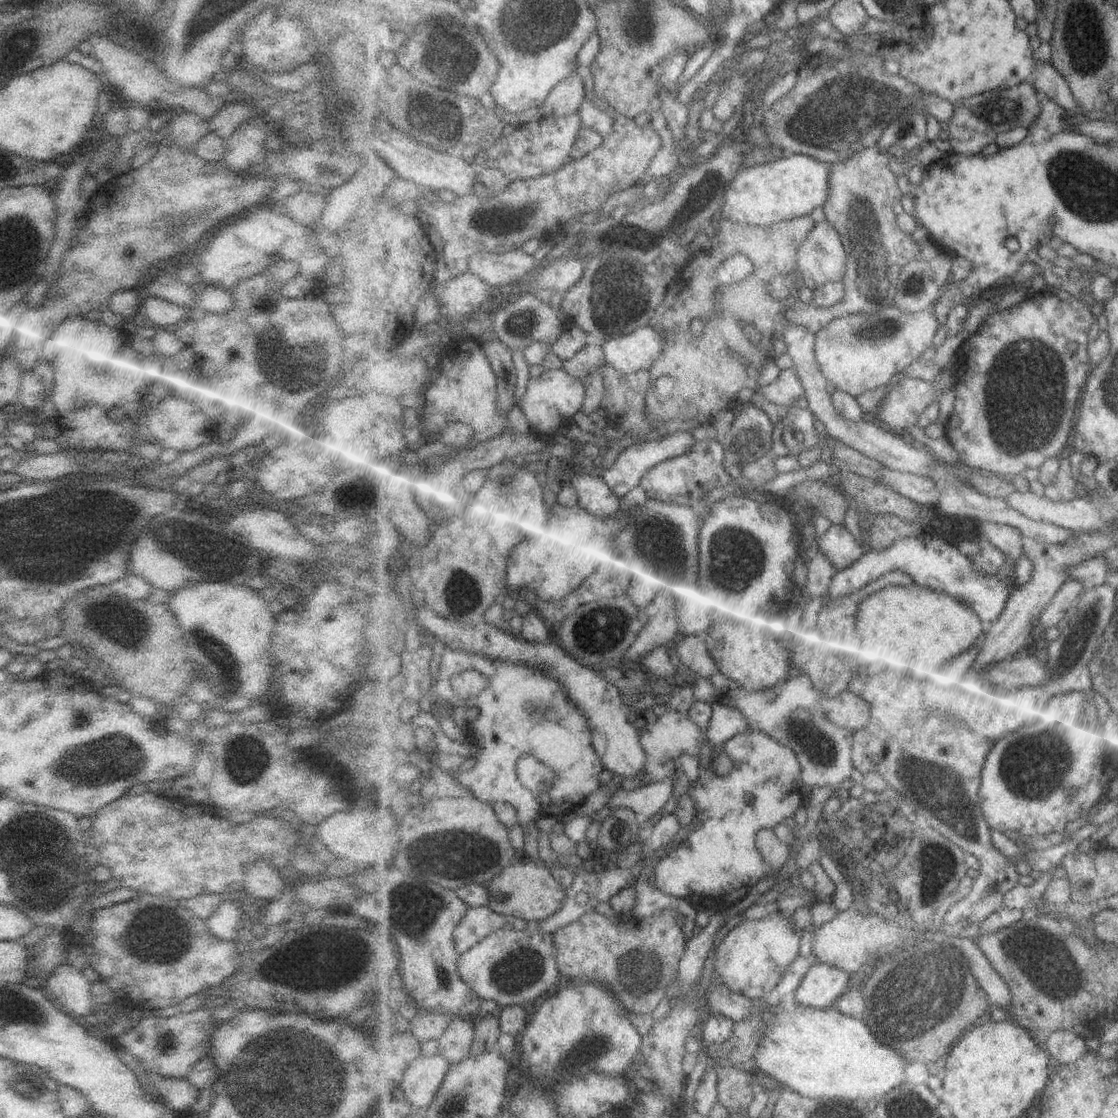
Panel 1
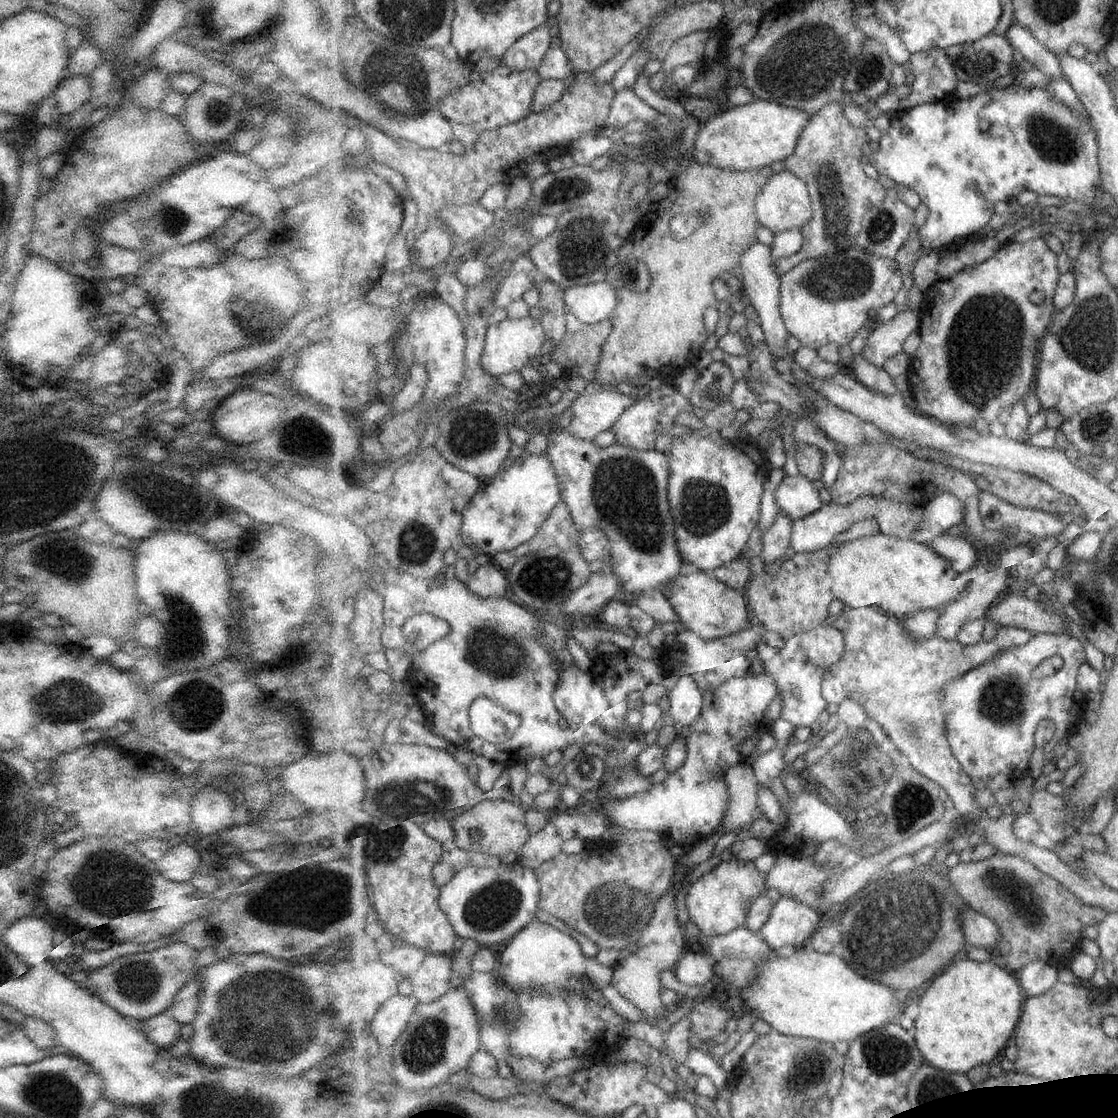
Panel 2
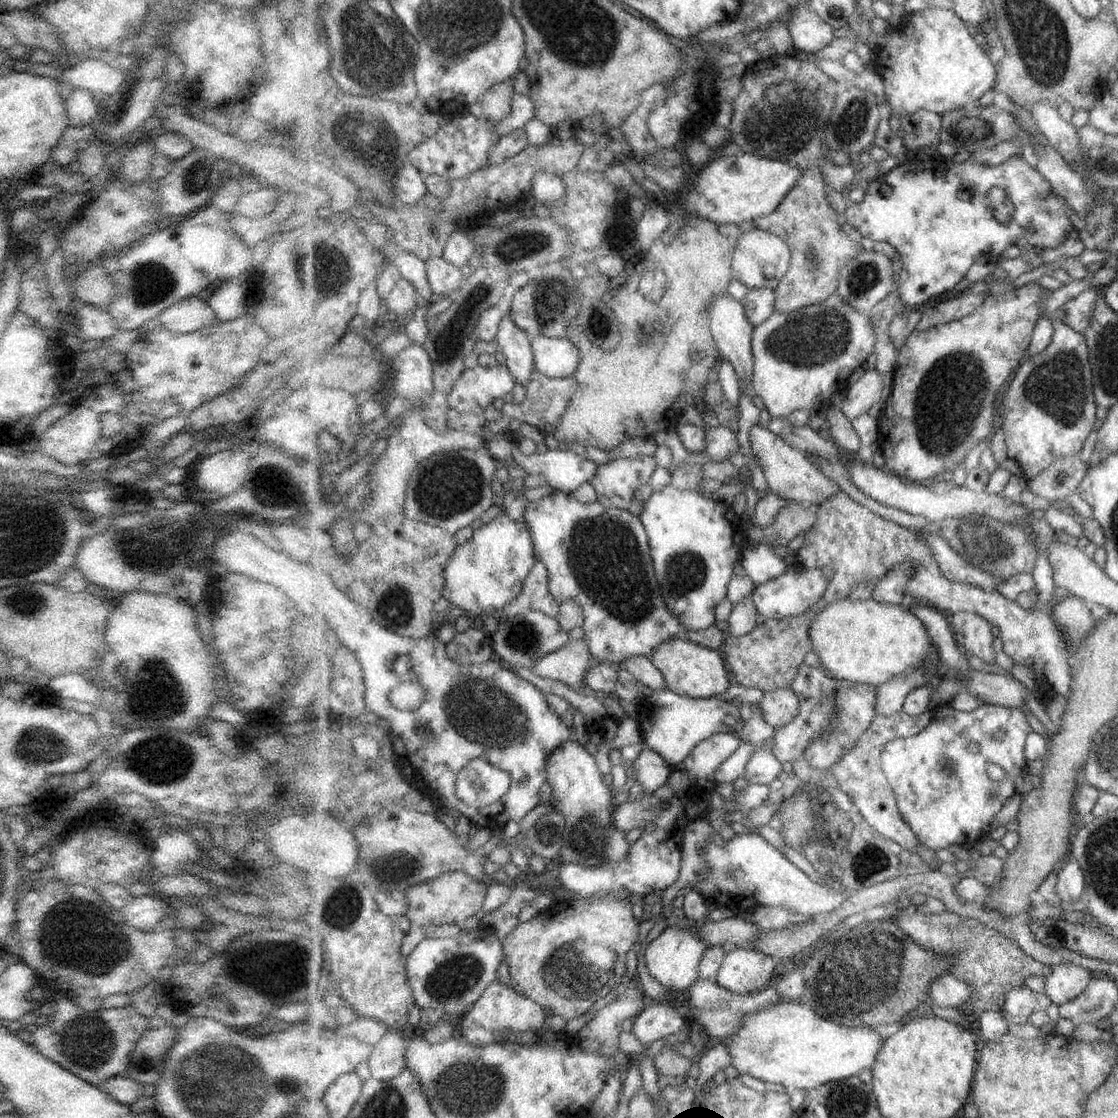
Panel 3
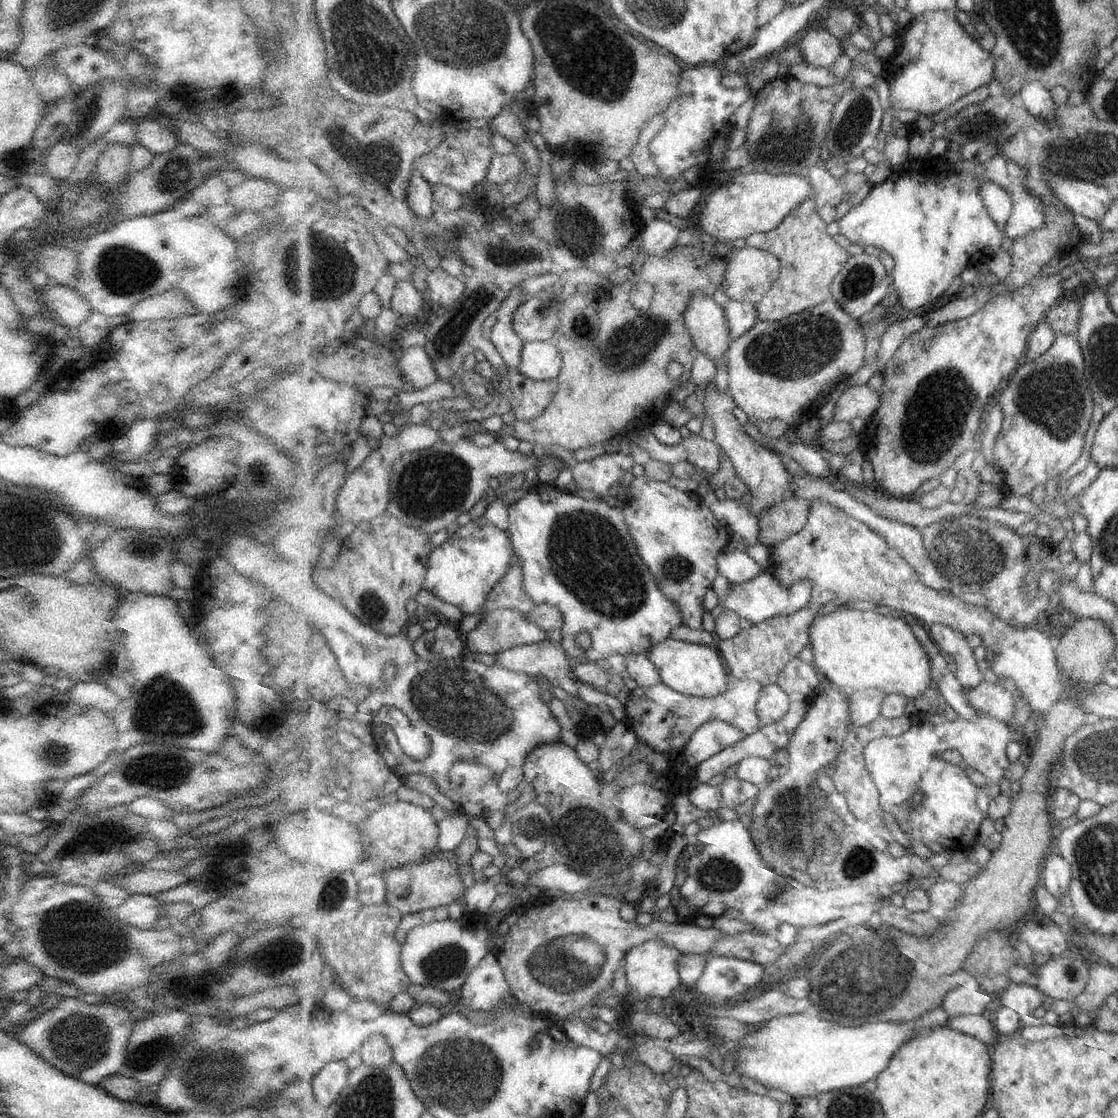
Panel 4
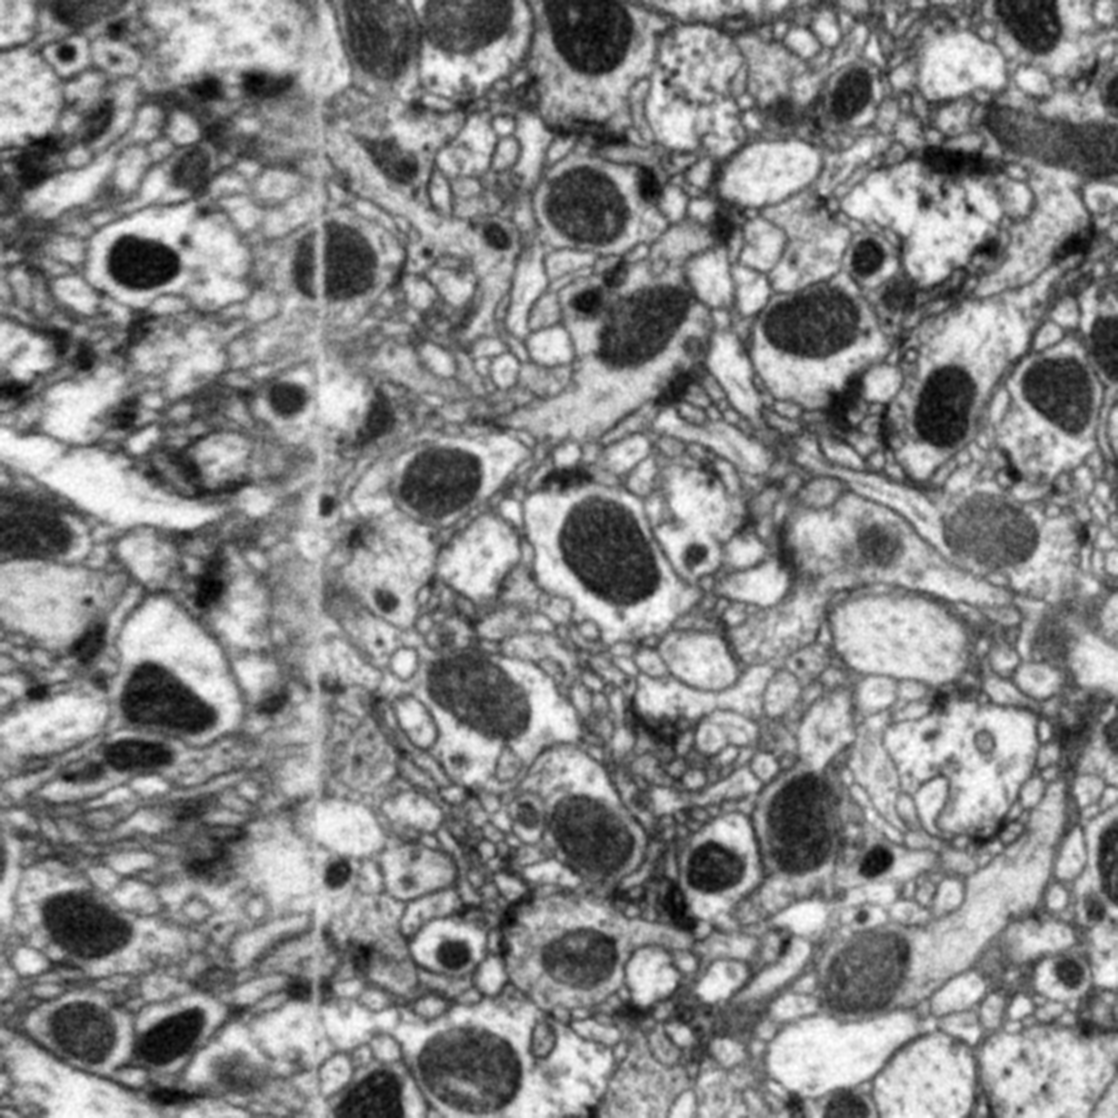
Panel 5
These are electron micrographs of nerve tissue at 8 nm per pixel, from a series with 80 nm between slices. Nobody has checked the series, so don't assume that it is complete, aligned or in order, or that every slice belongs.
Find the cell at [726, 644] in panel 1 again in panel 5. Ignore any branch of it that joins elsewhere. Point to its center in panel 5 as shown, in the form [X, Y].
[703, 660]

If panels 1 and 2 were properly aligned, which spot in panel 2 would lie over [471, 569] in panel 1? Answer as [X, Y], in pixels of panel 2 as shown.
[426, 514]

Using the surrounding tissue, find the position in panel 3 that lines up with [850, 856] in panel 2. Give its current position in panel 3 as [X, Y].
[809, 907]

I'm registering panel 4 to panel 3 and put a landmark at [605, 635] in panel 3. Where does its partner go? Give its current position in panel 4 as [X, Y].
[591, 627]

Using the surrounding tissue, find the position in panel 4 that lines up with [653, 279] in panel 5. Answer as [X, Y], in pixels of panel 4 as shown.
[636, 306]

